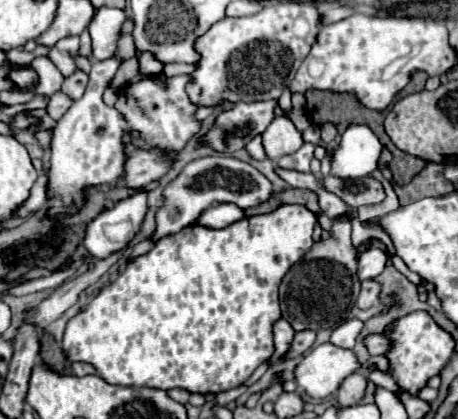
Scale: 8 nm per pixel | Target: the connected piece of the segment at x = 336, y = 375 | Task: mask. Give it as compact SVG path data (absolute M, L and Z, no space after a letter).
M328 342L304 354L294 370L294 380L298 390L306 392L310 398L324 400L338 392L338 386L348 374L358 370L364 372L352 350L344 350Z

